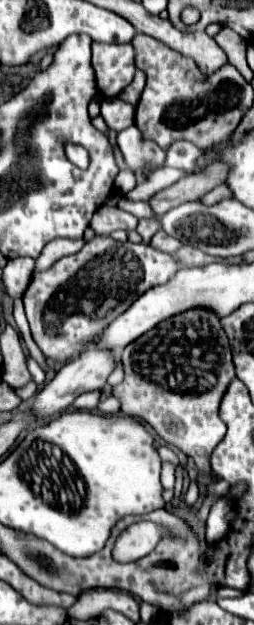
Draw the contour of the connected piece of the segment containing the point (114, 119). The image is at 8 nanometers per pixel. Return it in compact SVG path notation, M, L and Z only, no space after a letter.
M120 98L104 100L102 102L102 116L104 116L106 124L118 132L118 130L124 130L126 126L134 124L134 106L130 102L120 100Z

